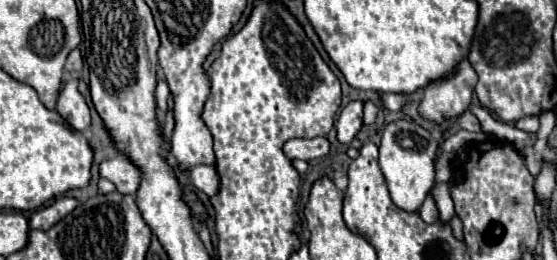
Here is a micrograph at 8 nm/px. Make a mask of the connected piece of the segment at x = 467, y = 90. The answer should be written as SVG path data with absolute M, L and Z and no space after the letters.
M464 59L452 77L434 81L424 89L422 101L418 105L420 117L438 125L444 123L444 119L460 117L470 107L476 81L476 71Z

